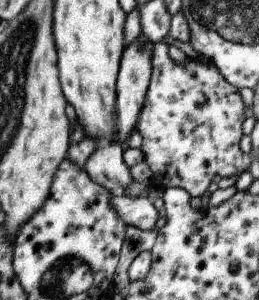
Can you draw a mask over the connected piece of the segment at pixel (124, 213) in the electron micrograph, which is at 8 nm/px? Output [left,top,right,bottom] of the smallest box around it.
[111,192,160,230]

